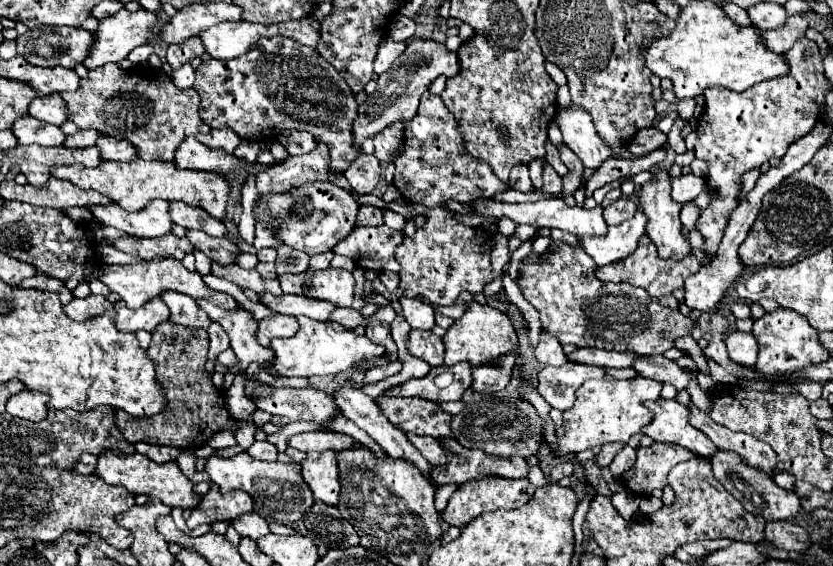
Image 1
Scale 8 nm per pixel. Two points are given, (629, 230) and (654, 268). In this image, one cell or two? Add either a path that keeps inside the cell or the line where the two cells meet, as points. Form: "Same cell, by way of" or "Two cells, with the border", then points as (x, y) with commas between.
Two cells, with the border (597, 267), (619, 264), (626, 257), (632, 256), (632, 253), (635, 253), (638, 248), (640, 239), (646, 234)

